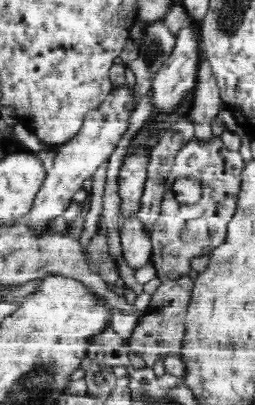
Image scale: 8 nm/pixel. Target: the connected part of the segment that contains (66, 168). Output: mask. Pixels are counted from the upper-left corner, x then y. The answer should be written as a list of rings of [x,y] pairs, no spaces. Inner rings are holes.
[[[136,81],[134,85],[131,83],[121,83],[119,87],[112,88],[111,93],[107,93],[101,101],[101,105],[97,109],[91,109],[90,112],[87,112],[81,123],[79,131],[75,134],[75,137],[72,137],[69,141],[62,143],[59,146],[58,153],[54,159],[53,167],[48,170],[46,178],[42,183],[41,189],[35,198],[35,205],[31,209],[30,216],[27,219],[27,224],[32,226],[37,233],[42,233],[47,231],[47,223],[50,222],[55,217],[64,217],[65,211],[69,209],[69,205],[73,201],[71,197],[81,189],[81,187],[88,187],[89,181],[93,177],[93,173],[109,161],[109,157],[113,155],[113,151],[117,149],[117,145],[121,143],[125,131],[129,129],[129,121],[131,121],[131,115],[135,113],[135,105],[137,105],[137,100],[139,97],[136,97]]]

